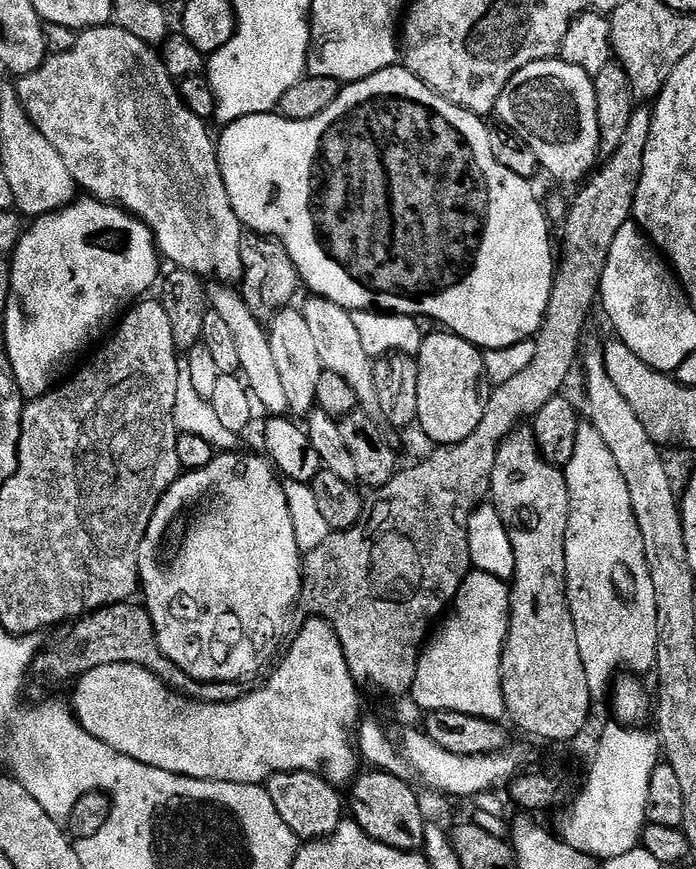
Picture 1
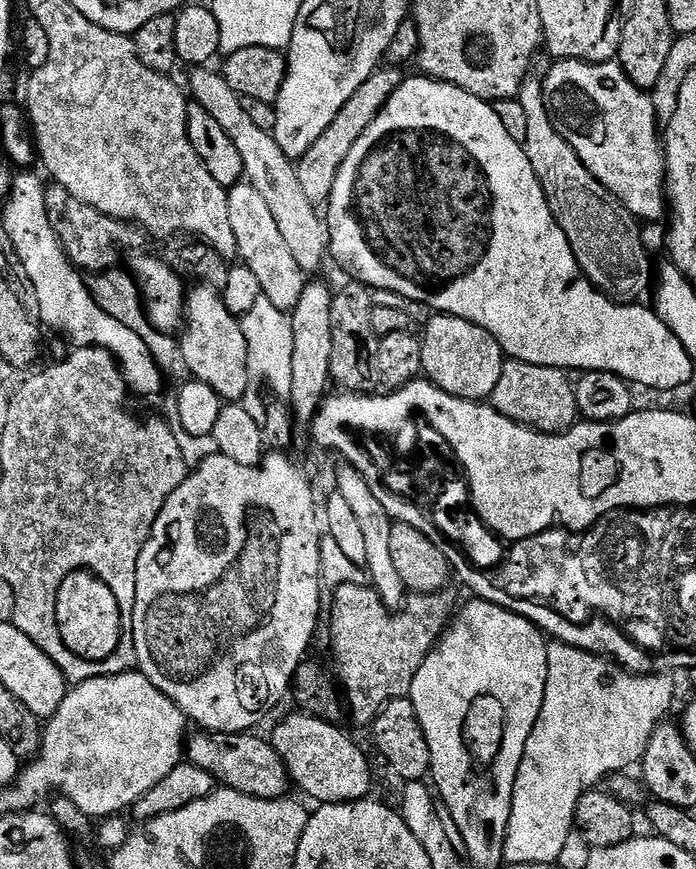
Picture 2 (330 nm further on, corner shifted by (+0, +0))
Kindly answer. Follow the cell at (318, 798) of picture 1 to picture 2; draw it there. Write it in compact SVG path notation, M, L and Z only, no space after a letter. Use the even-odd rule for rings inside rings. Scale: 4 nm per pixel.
M194 732L186 740L187 763L206 770L215 778L217 785L263 800L278 800L289 795L288 768L265 737L263 740L248 732Z

